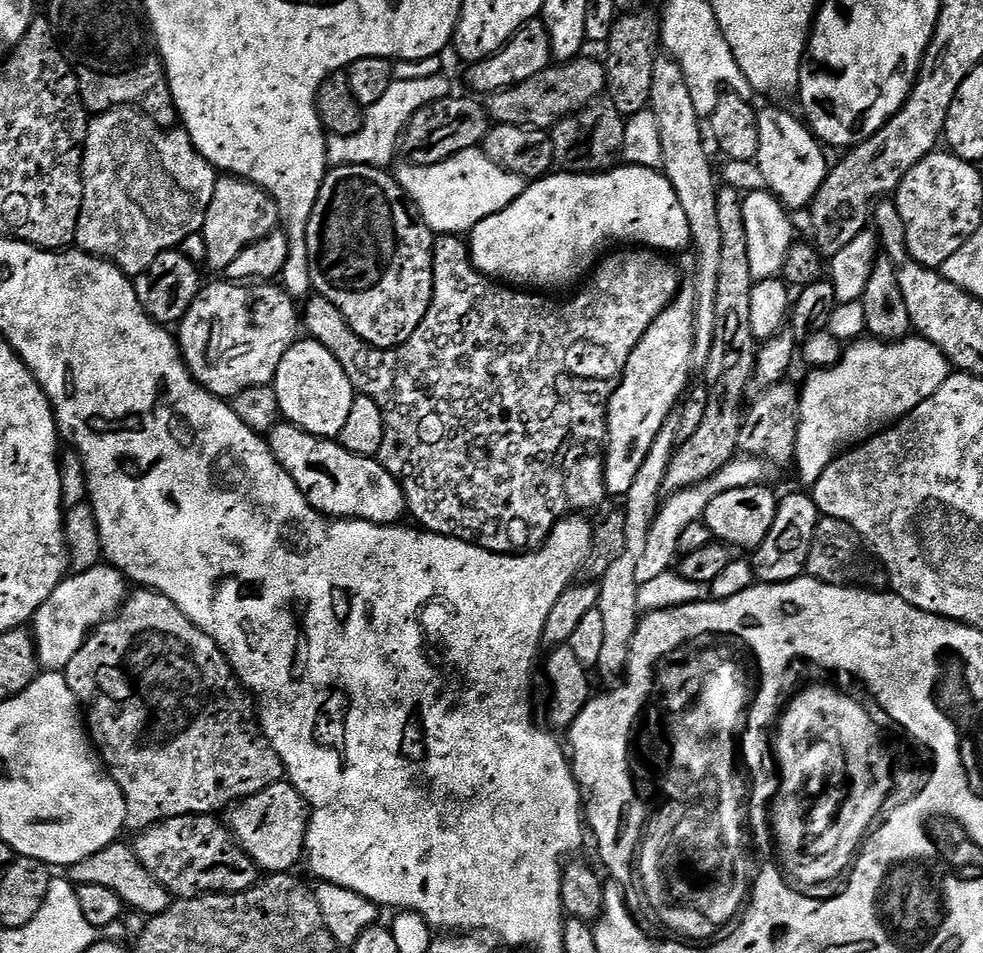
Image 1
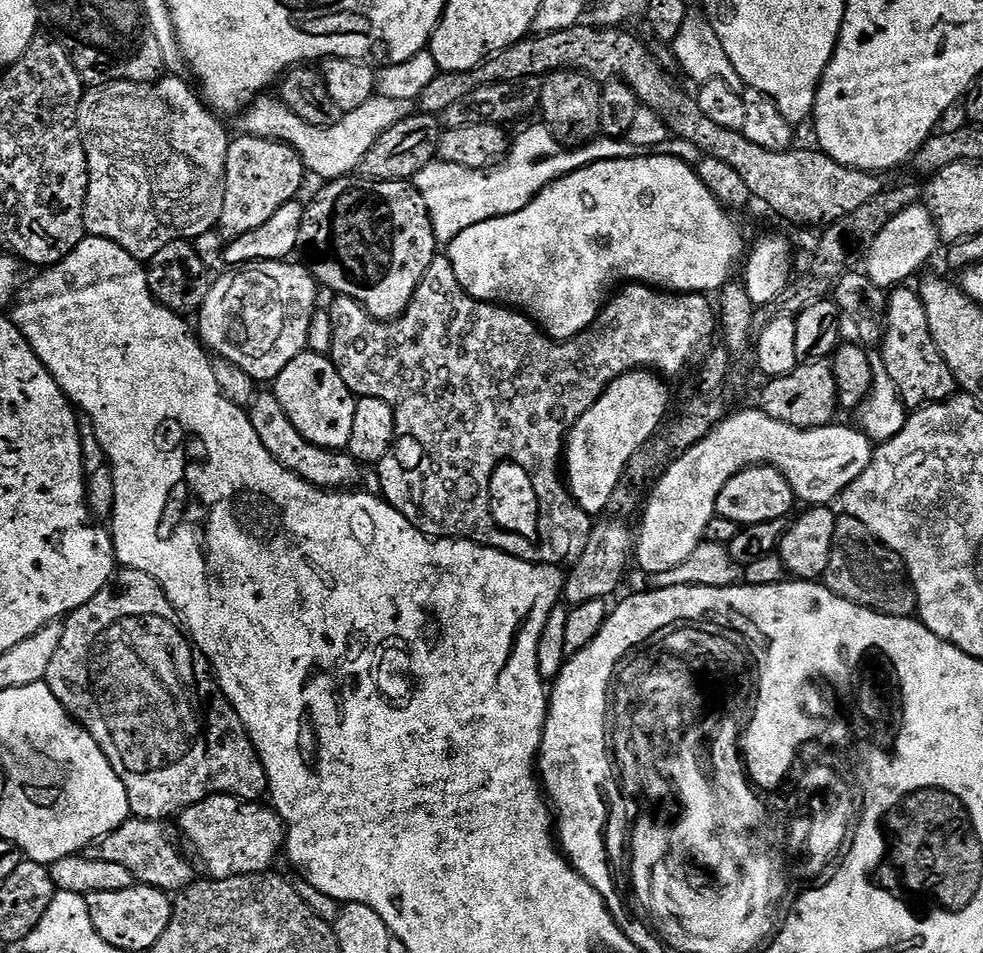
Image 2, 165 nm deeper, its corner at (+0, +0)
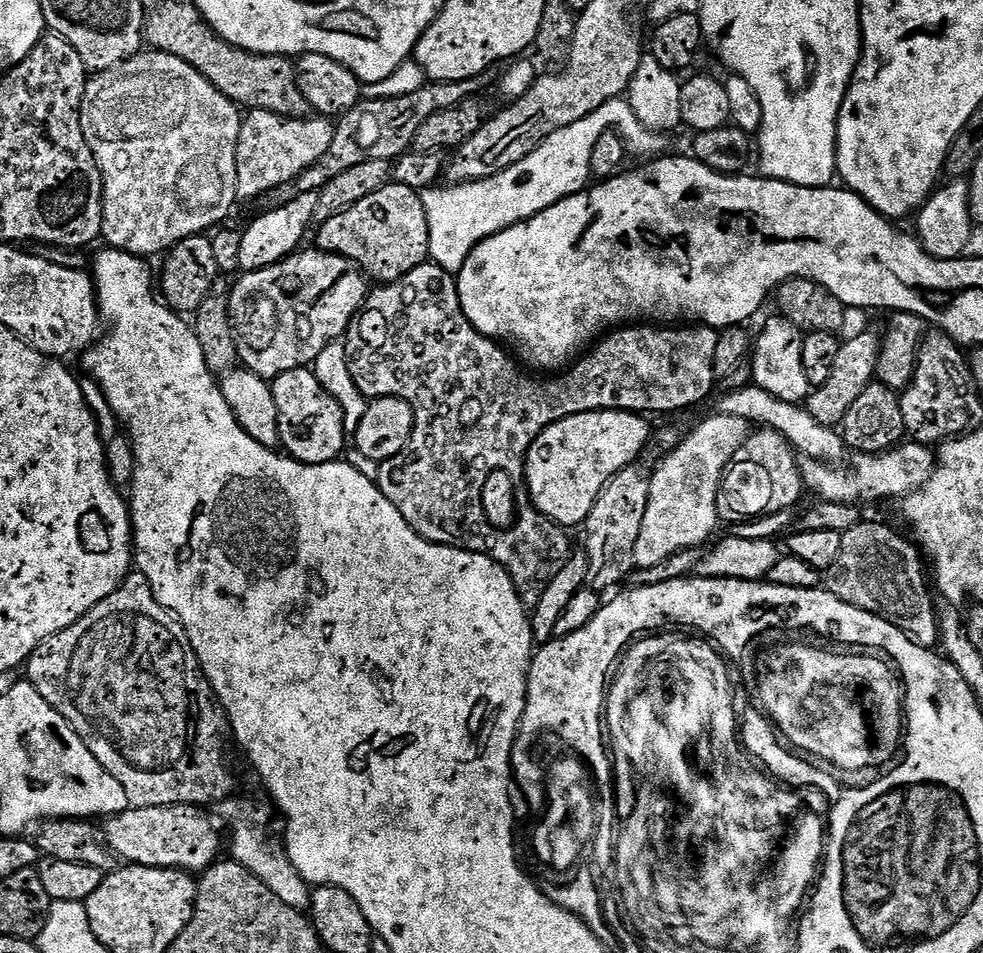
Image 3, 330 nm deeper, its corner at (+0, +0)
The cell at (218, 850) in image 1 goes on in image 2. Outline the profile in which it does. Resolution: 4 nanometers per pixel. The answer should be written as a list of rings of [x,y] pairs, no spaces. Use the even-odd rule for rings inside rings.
[[[129,818],[125,824],[118,826],[118,830],[96,841],[90,852],[91,859],[114,862],[117,866],[130,870],[133,881],[160,888],[169,894],[179,893],[193,883],[194,875],[192,876],[191,862],[184,857],[185,849],[178,843],[177,833],[173,829],[172,833],[168,826],[158,820]]]

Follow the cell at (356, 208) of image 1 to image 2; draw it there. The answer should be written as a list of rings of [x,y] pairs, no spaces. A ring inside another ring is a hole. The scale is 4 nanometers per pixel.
[[[345,178],[343,180],[330,180],[323,185],[324,189],[317,194],[304,210],[304,221],[302,222],[302,230],[300,231],[300,247],[299,251],[304,252],[302,257],[303,263],[306,265],[312,277],[316,279],[317,285],[321,289],[329,288],[332,294],[336,296],[349,296],[354,298],[354,302],[361,304],[375,318],[375,320],[383,320],[391,322],[400,319],[410,306],[414,294],[418,290],[418,286],[422,282],[422,278],[426,274],[426,270],[430,270],[432,260],[438,255],[438,241],[434,230],[432,229],[432,215],[426,210],[426,202],[422,198],[422,194],[416,188],[415,183],[407,180],[365,180],[363,178]]]

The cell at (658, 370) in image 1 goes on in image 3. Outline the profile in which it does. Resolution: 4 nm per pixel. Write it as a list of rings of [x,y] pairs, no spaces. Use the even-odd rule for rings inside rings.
[[[603,408],[600,412],[574,414],[570,418],[562,418],[554,422],[530,446],[528,457],[524,460],[524,483],[530,502],[546,518],[560,525],[565,530],[583,525],[588,519],[590,510],[594,510],[594,502],[598,494],[623,468],[637,463],[641,458],[640,451],[650,444],[650,427],[643,415],[621,410],[619,408]]]

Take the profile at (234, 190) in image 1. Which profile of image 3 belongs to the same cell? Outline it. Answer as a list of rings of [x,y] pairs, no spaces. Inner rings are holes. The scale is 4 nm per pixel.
[[[252,110],[243,117],[238,134],[237,201],[255,202],[262,194],[298,178],[302,170],[314,166],[334,139],[335,123],[328,118],[295,120],[266,110]],[[316,119],[316,120],[312,120]]]

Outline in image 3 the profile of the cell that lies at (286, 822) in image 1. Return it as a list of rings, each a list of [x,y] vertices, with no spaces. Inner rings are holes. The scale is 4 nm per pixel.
[[[194,804],[150,806],[134,808],[107,817],[103,821],[104,841],[113,848],[117,857],[128,864],[151,868],[179,868],[182,872],[203,874],[221,859],[220,847],[226,840],[220,837],[221,825],[211,811]]]

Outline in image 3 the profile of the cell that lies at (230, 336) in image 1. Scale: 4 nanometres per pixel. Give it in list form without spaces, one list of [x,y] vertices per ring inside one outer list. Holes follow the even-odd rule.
[[[297,250],[269,268],[243,273],[232,292],[227,293],[232,335],[236,337],[240,351],[240,364],[269,382],[295,368],[315,365],[318,354],[347,333],[350,322],[356,319],[368,299],[369,277],[360,271],[353,260],[335,256],[333,252],[304,251]]]

